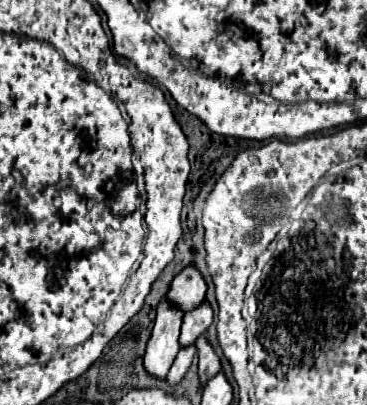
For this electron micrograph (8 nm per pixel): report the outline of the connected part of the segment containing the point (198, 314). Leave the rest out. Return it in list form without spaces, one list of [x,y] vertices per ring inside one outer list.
[[[203,301],[203,305],[199,305],[199,309],[191,309],[191,313],[185,313],[179,343],[193,345],[195,339],[207,331],[211,321],[213,321],[213,309],[211,309],[209,301]]]

